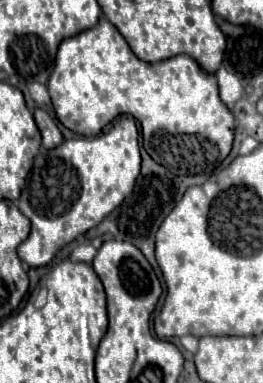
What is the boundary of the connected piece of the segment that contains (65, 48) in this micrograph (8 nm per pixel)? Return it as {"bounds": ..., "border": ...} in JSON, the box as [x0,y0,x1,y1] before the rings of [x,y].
{"bounds":[48,16,234,176],"border":[[[104,16],[94,28],[62,40],[56,54],[56,66],[48,80],[48,90],[58,120],[68,130],[82,136],[100,134],[102,128],[120,114],[134,116],[140,122],[144,150],[152,156],[152,160],[164,164],[170,172],[176,172],[176,176],[212,174],[232,148],[234,118],[220,102],[216,74],[206,74],[190,56],[184,54],[156,64],[138,60],[116,26],[110,24]]]}

